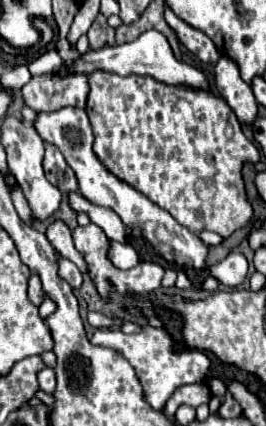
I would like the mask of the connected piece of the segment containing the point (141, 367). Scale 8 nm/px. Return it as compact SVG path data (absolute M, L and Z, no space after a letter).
M149 325L143 333L135 333L135 335L125 335L123 331L115 331L115 329L95 329L91 343L101 347L111 347L129 361L143 389L149 393L147 403L153 409L163 409L163 405L179 385L203 383L211 365L207 355L203 355L199 349L179 349L165 329L155 329Z

